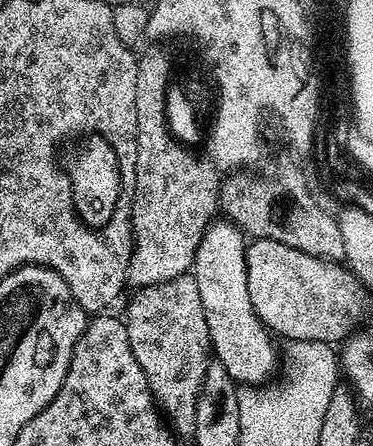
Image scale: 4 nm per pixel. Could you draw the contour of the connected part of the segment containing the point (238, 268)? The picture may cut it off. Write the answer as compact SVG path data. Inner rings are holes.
M214 222L203 234L203 242L199 242L191 274L199 286L199 296L203 298L212 355L238 385L261 386L277 368L277 348L269 329L259 314L255 314L247 290L246 247L246 237L236 224Z

